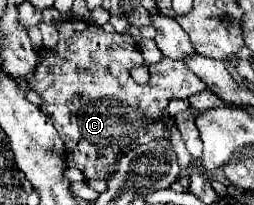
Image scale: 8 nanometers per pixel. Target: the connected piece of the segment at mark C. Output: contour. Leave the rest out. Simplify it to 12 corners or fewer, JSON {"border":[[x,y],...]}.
{"border":[[75,18],[27,82],[67,166],[105,180],[127,144],[167,138],[171,98],[207,88],[143,64],[131,36]]}

